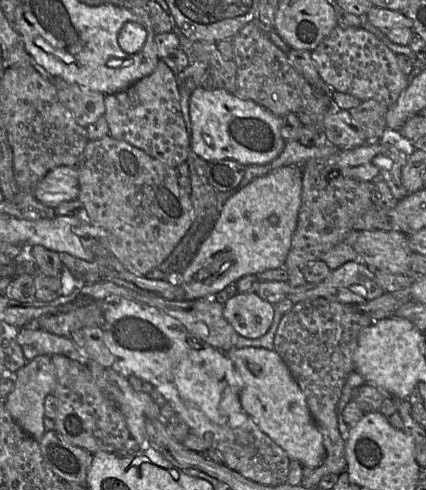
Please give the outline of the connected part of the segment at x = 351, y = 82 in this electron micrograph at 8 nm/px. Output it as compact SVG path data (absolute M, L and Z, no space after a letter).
M336 26L311 51L311 58L331 90L350 94L361 101L373 99L391 106L410 82L399 67L396 54L362 27Z

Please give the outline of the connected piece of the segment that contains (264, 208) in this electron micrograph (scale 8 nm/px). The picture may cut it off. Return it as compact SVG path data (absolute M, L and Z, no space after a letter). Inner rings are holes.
M289 165L254 179L229 197L220 208L197 253L176 272L177 283L184 291L185 300L212 299L226 286L235 284L240 278L283 267L297 226L301 192L302 168L298 165ZM273 217L278 217L277 224L271 222Z

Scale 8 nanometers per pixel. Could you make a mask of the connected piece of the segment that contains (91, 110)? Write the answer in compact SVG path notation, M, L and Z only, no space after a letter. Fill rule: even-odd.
M51 78L61 103L72 113L78 125L87 128L105 113L105 95L84 86Z

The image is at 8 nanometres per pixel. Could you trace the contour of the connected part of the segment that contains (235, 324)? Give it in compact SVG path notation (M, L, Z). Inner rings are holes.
M255 292L237 293L223 304L223 316L240 336L256 339L270 329L274 306Z

